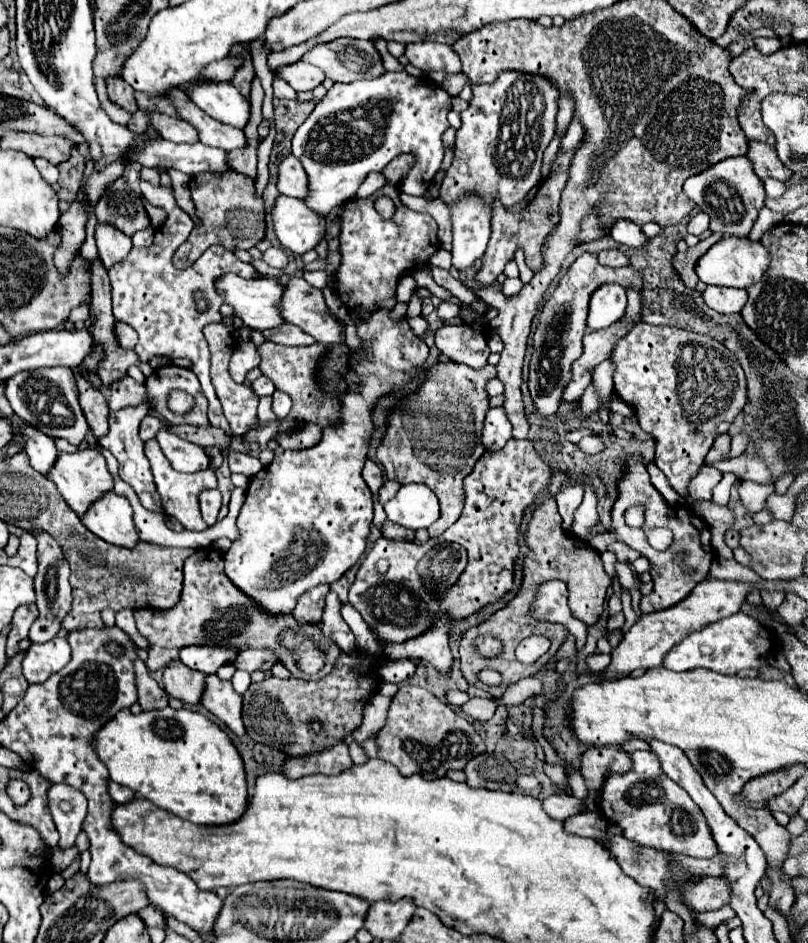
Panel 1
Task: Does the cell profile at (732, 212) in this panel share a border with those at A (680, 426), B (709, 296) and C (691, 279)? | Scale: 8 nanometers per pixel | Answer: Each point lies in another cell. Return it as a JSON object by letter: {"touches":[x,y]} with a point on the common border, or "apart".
{"A":"apart","B":"apart","C":{"touches":[719,233]}}

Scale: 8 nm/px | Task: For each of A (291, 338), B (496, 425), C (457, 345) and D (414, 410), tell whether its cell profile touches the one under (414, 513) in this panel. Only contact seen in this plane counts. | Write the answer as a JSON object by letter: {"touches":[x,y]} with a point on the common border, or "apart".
{"A":"apart","B":"apart","C":"apart","D":{"touches":[435,496]}}

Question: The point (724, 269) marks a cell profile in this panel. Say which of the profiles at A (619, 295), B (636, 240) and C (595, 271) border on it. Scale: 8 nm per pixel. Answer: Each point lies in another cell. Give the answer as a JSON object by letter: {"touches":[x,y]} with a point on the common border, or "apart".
{"A":"apart","B":"apart","C":"apart"}

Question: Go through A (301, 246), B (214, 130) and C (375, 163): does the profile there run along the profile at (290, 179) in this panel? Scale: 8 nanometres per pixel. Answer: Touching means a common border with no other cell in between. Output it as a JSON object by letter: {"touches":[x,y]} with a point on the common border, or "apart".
{"A":{"touches":[291,196]},"B":"apart","C":{"touches":[303,170]}}

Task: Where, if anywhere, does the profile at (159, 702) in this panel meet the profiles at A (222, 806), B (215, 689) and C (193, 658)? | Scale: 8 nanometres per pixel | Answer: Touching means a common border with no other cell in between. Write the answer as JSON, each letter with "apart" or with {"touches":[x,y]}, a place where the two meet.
{"A":{"touches":[155,709]},"B":"apart","C":"apart"}

